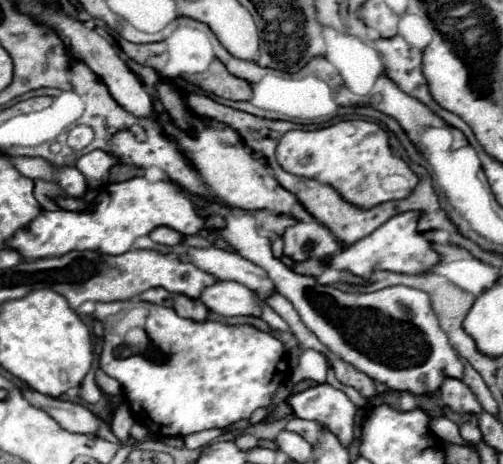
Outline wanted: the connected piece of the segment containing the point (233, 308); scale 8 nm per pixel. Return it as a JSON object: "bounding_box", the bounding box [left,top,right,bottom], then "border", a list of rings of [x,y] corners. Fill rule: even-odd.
{"bounding_box":[200,281,262,317],"border":[[[216,281],[212,287],[206,287],[200,295],[200,301],[210,311],[222,317],[242,317],[242,315],[260,317],[262,315],[262,307],[256,295],[248,287],[232,281]]]}

